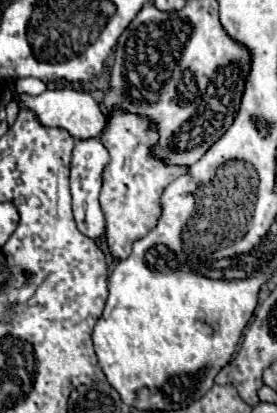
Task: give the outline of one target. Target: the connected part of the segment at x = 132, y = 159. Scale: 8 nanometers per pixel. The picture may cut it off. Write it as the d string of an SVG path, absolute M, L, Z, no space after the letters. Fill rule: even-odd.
M112 114L100 136L100 142L110 152L110 162L104 168L100 204L106 216L108 250L114 260L126 260L132 250L132 242L154 228L160 214L160 194L172 180L186 172L182 166L166 166L164 162L158 162L150 154L150 146L154 146L156 140L158 134L154 124L144 118L134 118L134 114Z

